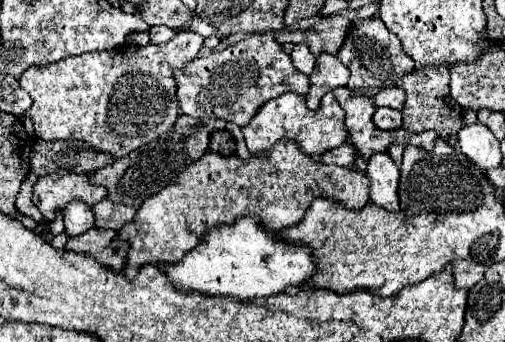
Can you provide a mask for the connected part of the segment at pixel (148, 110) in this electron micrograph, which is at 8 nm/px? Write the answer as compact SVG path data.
M178 31L176 37L168 43L146 45L146 47L118 47L106 53L84 53L76 57L66 57L50 65L34 65L26 69L20 77L22 89L32 97L32 107L26 115L34 123L38 139L56 141L56 139L80 139L90 147L110 153L114 157L124 157L134 149L154 141L166 131L172 131L172 125L178 117L178 99L172 71L182 67L186 61L192 61L202 49L204 37L194 31Z

